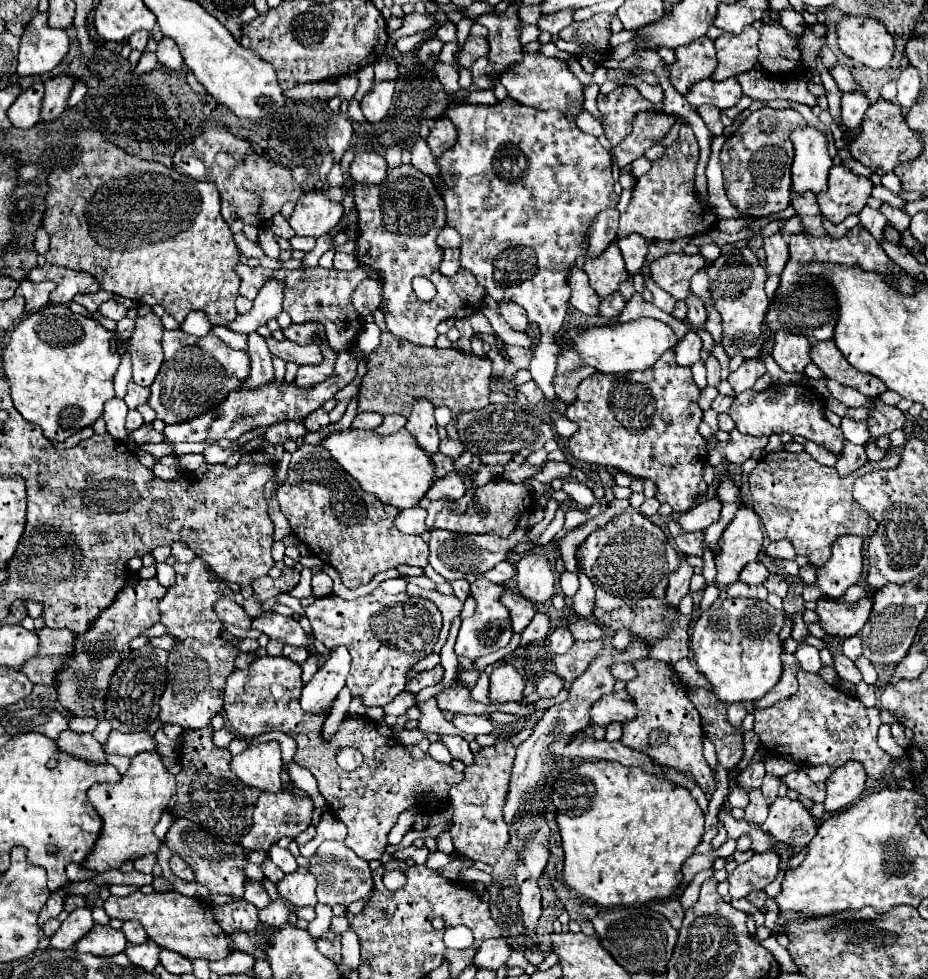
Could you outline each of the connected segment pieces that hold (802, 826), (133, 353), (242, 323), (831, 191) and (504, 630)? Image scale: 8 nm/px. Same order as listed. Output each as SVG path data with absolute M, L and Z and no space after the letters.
M776 798L762 828L776 840L774 848L778 848L780 854L780 872L784 872L788 860L808 846L816 834L814 818L810 818L808 810L798 800L790 798Z
M152 312L136 318L128 352L132 362L132 380L140 386L150 386L156 378L156 372L160 370L160 364L164 362L164 354L160 348L162 332L162 322Z
M268 280L268 284L264 284L258 296L254 298L252 310L242 316L236 316L236 320L232 320L228 328L232 332L242 334L254 332L258 326L266 324L270 318L276 318L282 312L282 298L284 298L282 284L278 280Z
M832 166L828 176L828 190L816 196L820 212L834 224L840 224L846 216L858 214L872 192L870 178L854 176L846 166Z
M478 578L478 580L472 582L472 590L470 592L476 598L478 606L476 606L474 616L462 620L454 652L456 652L456 656L466 656L470 660L476 660L480 656L486 656L490 652L496 652L496 650L504 648L510 642L510 638L512 638L512 626L508 622L508 610L498 600L500 592L504 592L504 588L500 584L488 582L486 578Z

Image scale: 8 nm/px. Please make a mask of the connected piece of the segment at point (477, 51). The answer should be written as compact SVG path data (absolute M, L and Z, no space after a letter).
M470 36L468 38L468 42L466 42L466 46L464 46L464 50L462 50L462 54L460 54L460 66L464 66L464 68L470 68L478 58L486 58L488 56L488 40L486 38L474 38L474 36Z

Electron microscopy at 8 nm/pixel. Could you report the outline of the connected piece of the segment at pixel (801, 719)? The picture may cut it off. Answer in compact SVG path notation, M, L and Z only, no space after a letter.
M798 670L798 692L770 708L754 710L754 732L764 748L776 754L788 754L802 764L828 764L832 770L854 760L866 770L866 776L880 780L892 762L892 756L876 744L880 728L880 708L866 708L856 696L826 684L820 674Z

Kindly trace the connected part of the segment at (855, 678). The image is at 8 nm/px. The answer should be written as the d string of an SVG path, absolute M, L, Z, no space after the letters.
M842 652L840 654L834 654L834 670L840 674L842 680L848 680L852 684L858 684L862 682L862 674L860 670L854 666L852 660L848 660L848 656L844 656Z

